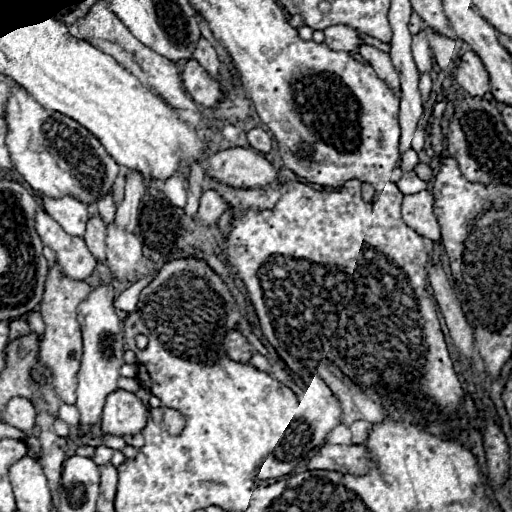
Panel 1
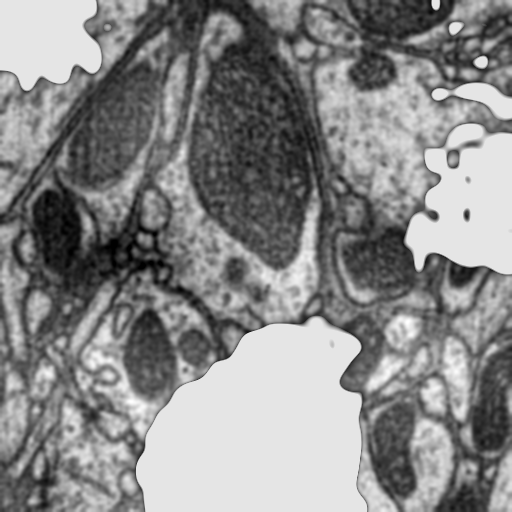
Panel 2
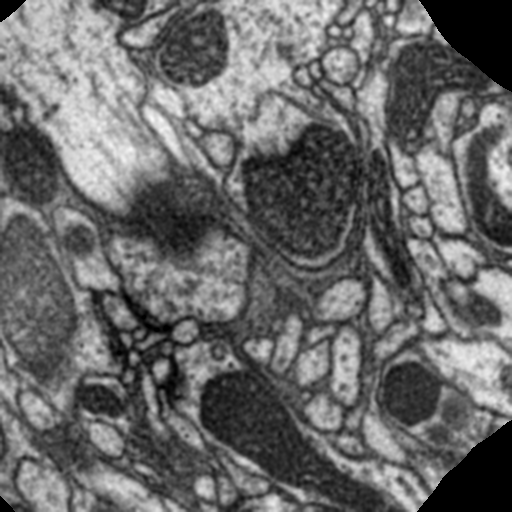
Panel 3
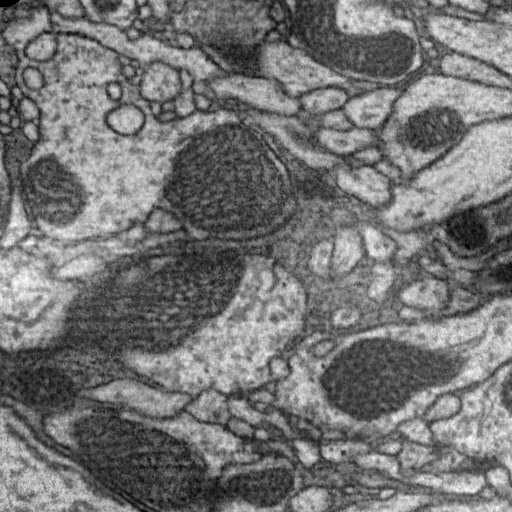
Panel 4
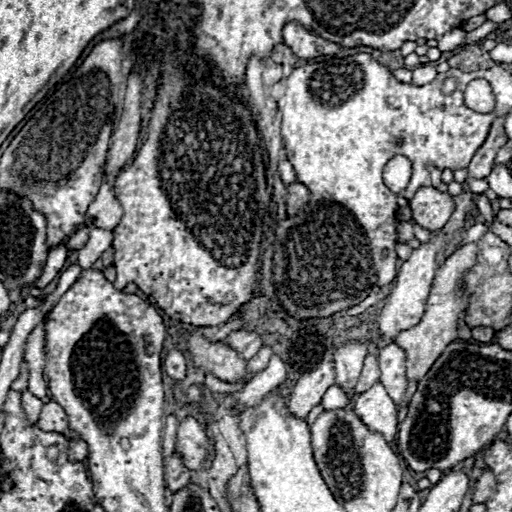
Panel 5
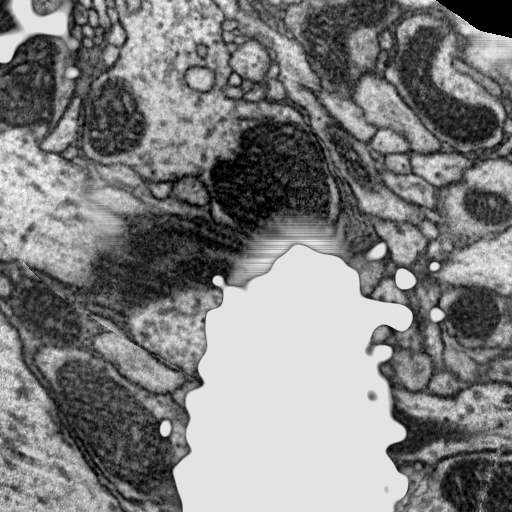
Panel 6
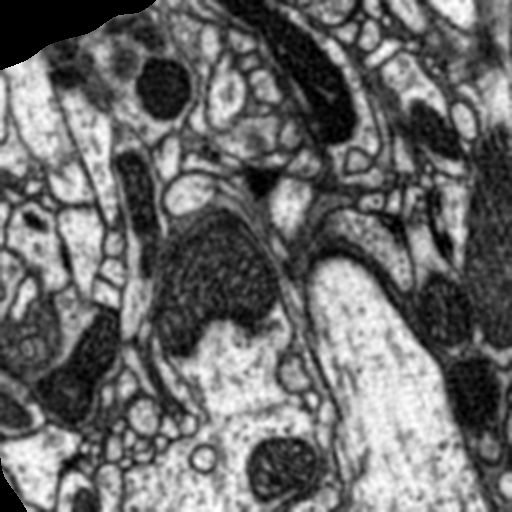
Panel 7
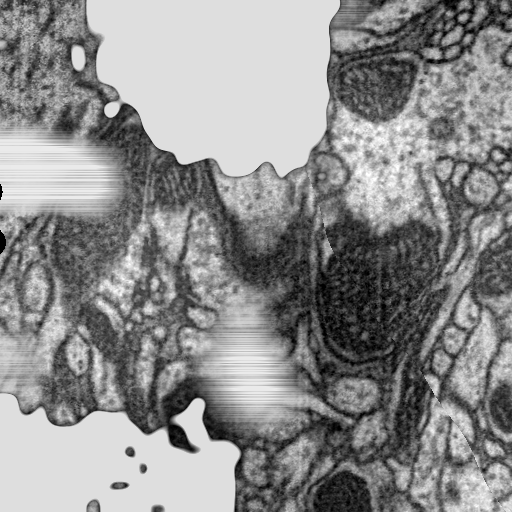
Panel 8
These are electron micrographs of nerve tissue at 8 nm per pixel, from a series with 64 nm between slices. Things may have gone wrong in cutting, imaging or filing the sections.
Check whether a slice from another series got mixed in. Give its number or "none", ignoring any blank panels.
none

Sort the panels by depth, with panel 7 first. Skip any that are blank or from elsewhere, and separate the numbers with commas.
7, 8, 3, 6, 4, 5, 1, 2

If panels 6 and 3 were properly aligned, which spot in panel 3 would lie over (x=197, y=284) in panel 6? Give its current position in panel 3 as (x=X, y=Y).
(x=185, y=230)

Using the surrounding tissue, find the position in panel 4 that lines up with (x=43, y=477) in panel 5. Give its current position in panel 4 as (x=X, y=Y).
(x=477, y=428)

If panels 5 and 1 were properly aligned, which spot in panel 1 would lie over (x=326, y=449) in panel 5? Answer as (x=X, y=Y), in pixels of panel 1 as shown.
(x=91, y=148)

